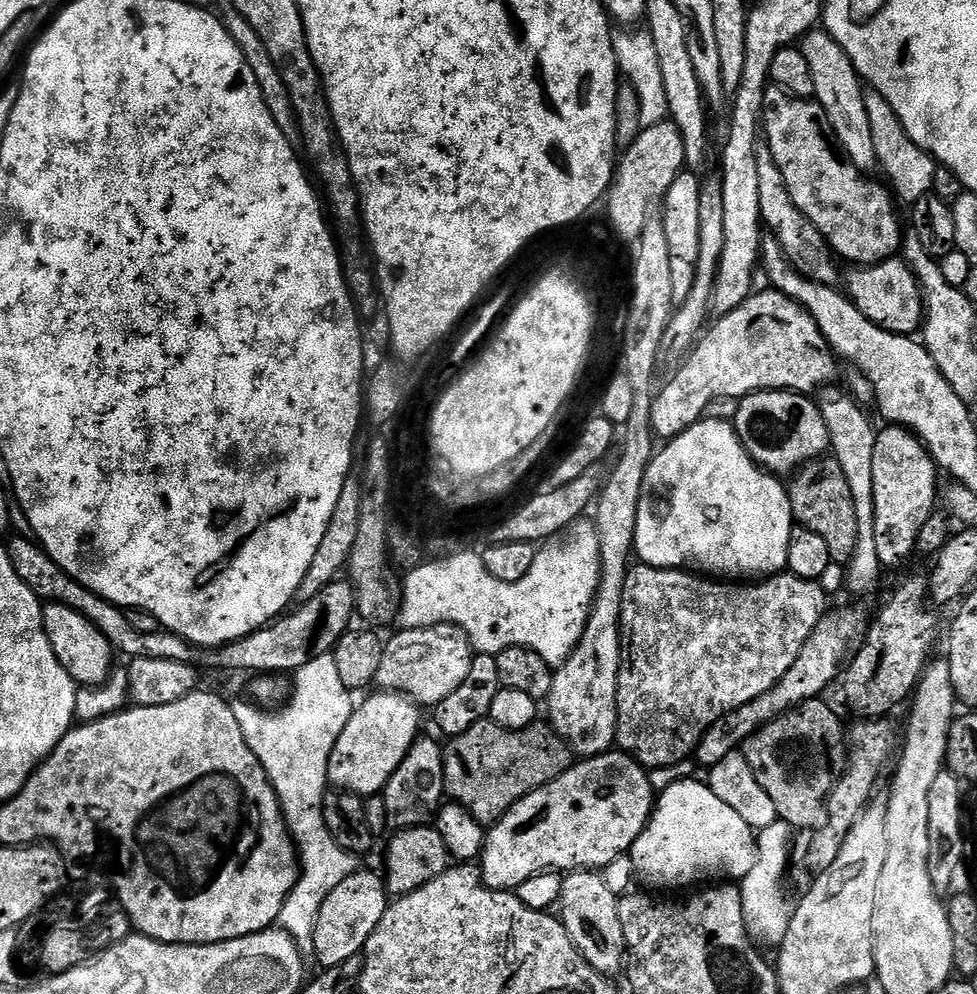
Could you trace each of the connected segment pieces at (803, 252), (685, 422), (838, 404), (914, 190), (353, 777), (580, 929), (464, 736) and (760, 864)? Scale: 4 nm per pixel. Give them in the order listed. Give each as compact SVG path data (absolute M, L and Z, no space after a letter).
M761 142L756 146L758 154L758 190L760 191L760 208L764 211L764 219L770 225L771 235L782 246L787 260L795 266L804 276L818 281L819 284L834 286L838 282L838 270L834 254L827 247L824 235L794 206L790 194L784 188L784 179L774 162L774 154L770 154L770 146L767 142Z
M767 290L768 292L757 291L755 294L748 297L746 302L742 302L742 306L738 306L734 310L730 310L730 314L719 317L715 322L701 335L697 340L695 348L689 354L684 363L679 368L671 373L672 376L668 380L668 385L664 389L657 391L652 398L652 409L650 410L650 422L652 423L652 431L657 437L661 436L661 441L667 442L672 440L678 434L682 434L689 426L695 424L697 420L705 415L707 407L710 406L715 399L734 399L739 401L741 398L750 396L754 392L766 392L769 390L787 390L789 392L799 392L801 394L811 393L811 388L815 390L823 389L825 386L831 385L832 380L836 376L836 364L838 365L837 357L834 355L828 343L824 341L824 336L818 330L818 326L814 322L814 318L808 311L798 302L794 302L790 298L786 298L786 294L775 290Z
M825 387L819 393L818 403L826 422L831 455L836 458L846 483L850 486L858 524L857 546L852 559L846 565L846 588L852 592L868 592L879 582L880 572L882 573L878 546L874 543L874 442L878 428L877 425L872 425L871 418L864 413L867 411L843 387L836 387Z
M869 91L864 101L866 115L870 117L870 131L874 134L874 154L879 171L882 170L888 175L887 183L895 199L901 205L910 206L918 202L918 198L927 196L933 191L932 183L935 182L938 171L936 160L929 152L919 148L910 138L910 134L906 134L906 126L898 122L898 114L894 114L890 102L886 102L882 94Z
M399 692L375 693L369 700L355 705L350 722L346 722L346 730L338 738L334 750L328 759L328 779L335 787L346 792L357 792L362 797L370 797L383 793L388 779L398 770L407 752L421 735L421 705L411 696Z
M596 870L569 871L563 877L558 918L564 923L566 934L570 934L574 946L583 954L586 962L590 962L590 966L594 966L594 970L602 975L612 978L620 967L625 967L626 945L622 922L616 909L617 893L612 893L611 886L600 876L601 873Z
M485 718L470 726L470 730L451 737L448 744L443 745L445 793L467 809L478 823L485 826L497 824L524 795L546 786L574 763L574 753L568 743L551 726L543 723L537 722L522 730L506 730Z
M779 818L770 826L762 828L757 833L754 863L738 884L748 934L753 943L766 950L779 949L797 913L799 897L787 894L783 880L784 876L787 877L791 852L796 842L794 835L796 829L793 825Z

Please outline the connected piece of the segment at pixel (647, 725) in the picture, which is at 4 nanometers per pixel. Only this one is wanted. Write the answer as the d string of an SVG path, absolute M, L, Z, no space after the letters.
M633 563L626 574L622 590L622 614L620 615L620 673L618 674L618 698L616 699L616 743L615 747L632 756L644 768L665 768L685 763L695 753L700 740L718 719L730 714L738 707L751 703L760 695L765 695L790 666L798 659L802 646L814 633L819 620L829 607L829 593L815 580L803 580L791 574L777 574L759 582L713 582L701 578L688 570L679 568L655 568L649 564Z

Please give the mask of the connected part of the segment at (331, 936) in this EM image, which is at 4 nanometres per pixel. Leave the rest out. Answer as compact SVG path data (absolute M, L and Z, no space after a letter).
M357 870L342 878L342 882L338 882L338 886L326 894L322 908L318 910L314 930L315 963L320 963L321 969L335 968L347 959L361 955L370 934L374 934L378 922L382 922L389 903L390 893L383 875L375 876L372 872Z

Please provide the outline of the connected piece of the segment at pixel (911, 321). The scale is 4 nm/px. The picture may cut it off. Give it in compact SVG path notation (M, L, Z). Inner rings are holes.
M889 258L880 264L860 266L848 280L847 295L870 322L899 336L912 336L924 323L924 293L912 268L902 258Z

